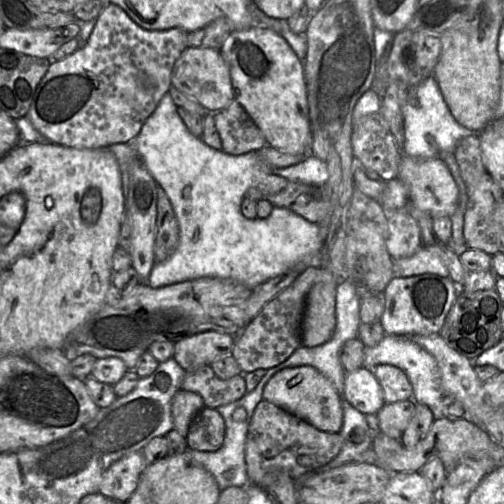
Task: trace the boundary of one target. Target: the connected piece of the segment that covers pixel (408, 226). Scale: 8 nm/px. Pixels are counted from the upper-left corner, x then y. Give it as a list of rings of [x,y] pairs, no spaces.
[[[400,208],[387,215],[385,246],[393,260],[410,257],[421,247],[418,222],[408,208]]]

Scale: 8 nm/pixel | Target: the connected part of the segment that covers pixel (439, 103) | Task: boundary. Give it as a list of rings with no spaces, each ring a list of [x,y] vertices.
[[[434,76],[427,78],[408,92],[408,99],[402,106],[402,114],[405,129],[405,142],[402,151],[412,158],[440,158],[441,153],[453,153],[457,143],[463,138],[479,134],[455,120]]]

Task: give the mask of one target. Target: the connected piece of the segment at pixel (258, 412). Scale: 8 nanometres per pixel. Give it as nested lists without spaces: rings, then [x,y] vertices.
[[[262,399],[252,415],[246,438],[245,463],[248,484],[265,490],[265,475],[276,470],[283,470],[292,479],[299,479],[328,464],[337,456],[341,447],[342,438],[339,433],[322,432]]]

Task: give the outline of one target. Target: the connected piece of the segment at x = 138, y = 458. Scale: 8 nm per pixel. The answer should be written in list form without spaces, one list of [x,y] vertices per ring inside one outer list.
[[[142,450],[117,460],[103,473],[98,493],[113,500],[127,502],[147,465]]]

